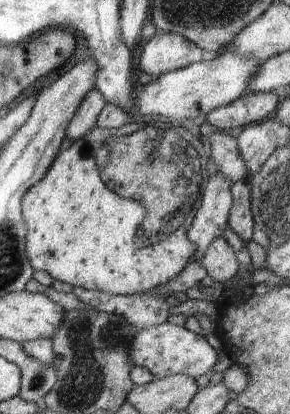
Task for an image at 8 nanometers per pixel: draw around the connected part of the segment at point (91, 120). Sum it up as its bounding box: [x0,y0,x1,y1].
[66,88,107,142]

